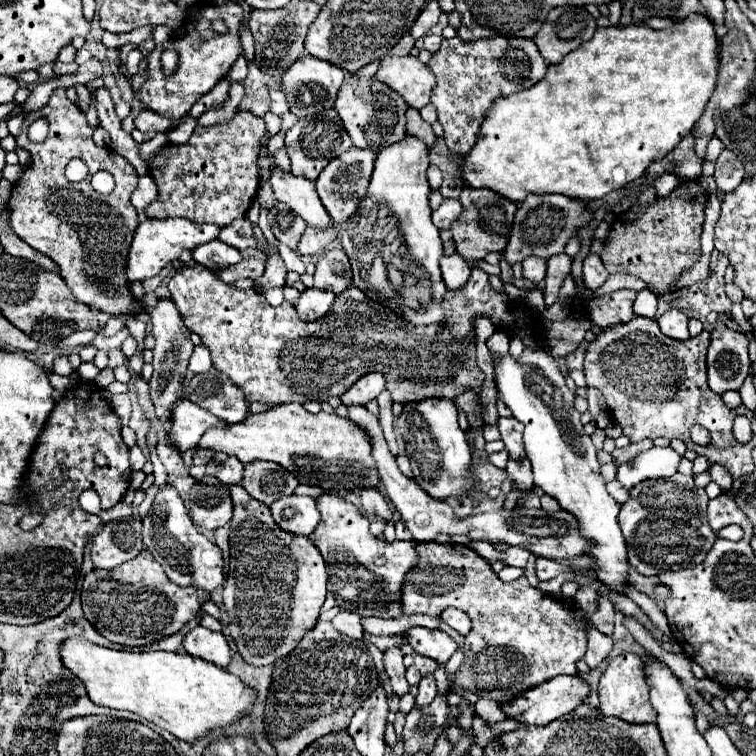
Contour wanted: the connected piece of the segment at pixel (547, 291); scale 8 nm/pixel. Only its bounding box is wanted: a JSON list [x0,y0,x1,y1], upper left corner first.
[542,253,572,307]

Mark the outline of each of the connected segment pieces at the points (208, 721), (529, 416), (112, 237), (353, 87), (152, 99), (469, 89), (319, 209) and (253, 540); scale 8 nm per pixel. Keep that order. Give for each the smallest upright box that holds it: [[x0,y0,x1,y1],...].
[[60,637,256,741],[492,349,630,595],[8,87,144,315],[334,73,408,151],[138,1,244,121],[428,37,548,157],[270,165,332,227],[224,485,326,667]]

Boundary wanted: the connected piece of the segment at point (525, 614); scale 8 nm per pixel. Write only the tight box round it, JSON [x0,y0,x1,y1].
[402,543,586,701]

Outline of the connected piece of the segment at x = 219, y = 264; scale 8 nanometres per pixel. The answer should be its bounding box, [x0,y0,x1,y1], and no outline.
[192,239,242,271]

